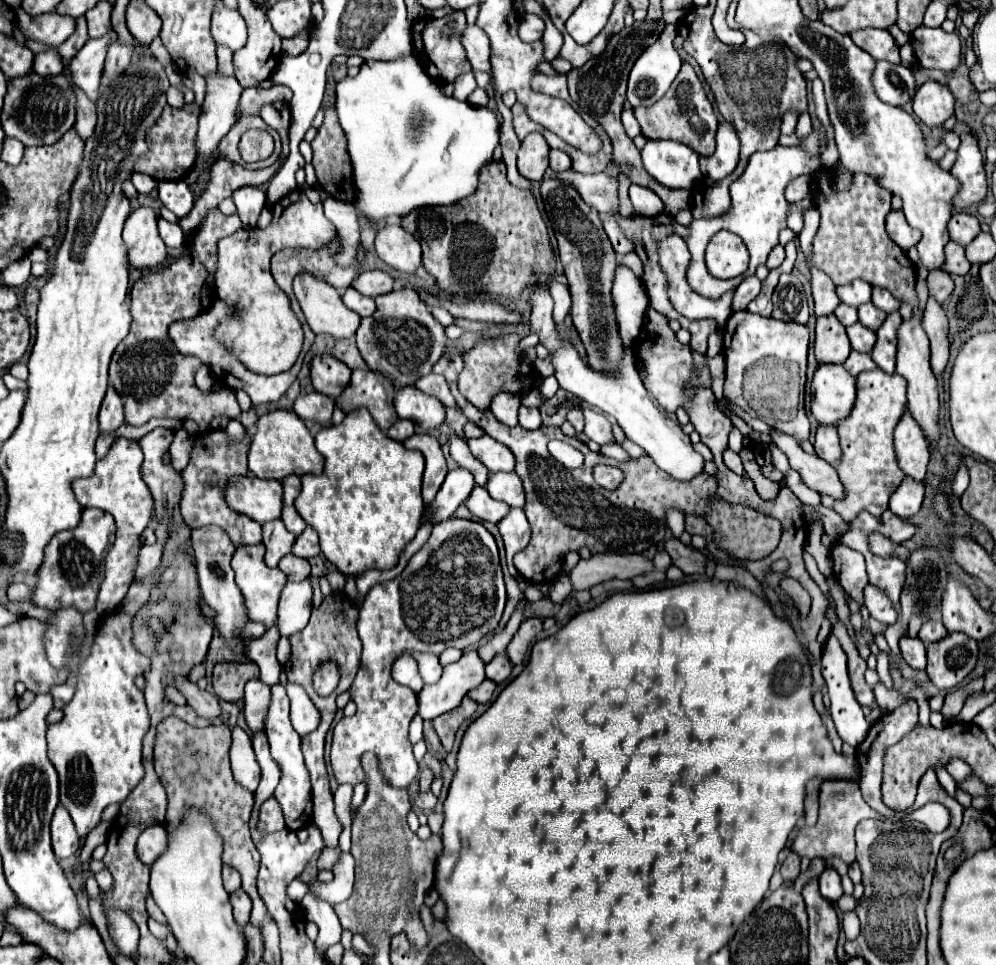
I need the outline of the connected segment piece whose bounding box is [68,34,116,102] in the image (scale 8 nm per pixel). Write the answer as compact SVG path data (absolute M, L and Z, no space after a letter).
M106 34L100 40L88 40L84 48L68 62L70 80L74 86L86 92L86 96L96 102L96 92L100 86L100 76L104 70L104 58L106 50L112 44L116 34Z

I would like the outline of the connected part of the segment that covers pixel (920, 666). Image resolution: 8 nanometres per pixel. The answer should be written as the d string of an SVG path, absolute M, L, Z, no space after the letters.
M902 636L900 638L900 652L902 652L902 658L912 668L916 668L916 670L924 670L926 668L926 648L924 648L920 638Z

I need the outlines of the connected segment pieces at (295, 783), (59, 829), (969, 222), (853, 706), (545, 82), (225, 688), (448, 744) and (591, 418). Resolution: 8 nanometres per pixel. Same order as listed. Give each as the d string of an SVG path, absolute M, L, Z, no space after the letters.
M280 684L272 686L270 710L268 710L268 716L266 716L266 734L268 734L268 740L270 740L272 758L282 768L282 780L280 780L276 792L274 792L274 798L278 800L278 804L282 808L286 828L296 832L312 820L312 792L310 792L310 776L308 776L308 770L304 766L304 758L302 758L302 752L300 752L300 734L292 728L288 696L286 696L286 692Z
M64 806L56 808L50 830L52 830L52 848L54 848L54 854L58 860L70 858L78 852L80 838L76 834L72 818L68 816L68 810Z
M954 214L948 222L948 232L950 232L950 238L954 242L958 242L960 246L966 246L968 242L972 242L976 238L976 234L980 232L980 224L978 224L978 218L972 216L972 214Z
M830 634L826 644L824 644L824 652L822 652L822 676L824 676L826 686L828 686L828 696L830 696L830 702L832 702L830 714L832 714L832 720L836 724L838 734L840 734L844 744L850 744L852 748L858 748L864 742L864 738L866 738L866 734L870 730L870 724L864 720L862 706L854 698L854 692L850 688L850 680L848 680L848 670L846 670L846 654L840 648L840 644L838 644L834 634Z
M536 74L532 78L532 90L534 92L540 92L540 94L548 94L548 96L556 96L556 98L562 98L566 100L570 106L574 104L570 100L570 94L568 94L568 88L566 88L566 74L554 74L554 76L542 76L542 74Z
M220 662L214 666L214 678L212 686L216 690L216 696L226 702L240 702L244 698L244 686L248 680L252 680L258 674L258 668L254 672L254 662Z
M464 698L462 704L460 704L460 708L454 708L452 712L446 712L446 714L442 714L442 716L438 716L438 718L432 720L434 730L436 730L436 734L440 736L440 742L442 742L442 746L444 746L446 752L452 750L456 730L460 728L460 724L462 724L464 720L468 720L468 718L476 712L476 706L478 706L478 704L476 704L474 700Z
M582 408L582 412L584 412L584 434L600 446L612 444L614 436L608 418L592 408Z

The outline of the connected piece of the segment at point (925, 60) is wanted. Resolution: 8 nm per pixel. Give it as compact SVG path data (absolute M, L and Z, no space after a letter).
M920 26L918 30L912 32L910 44L914 48L914 54L920 62L922 68L940 68L940 70L954 70L960 62L960 38L958 34L948 34L942 28L928 28Z

